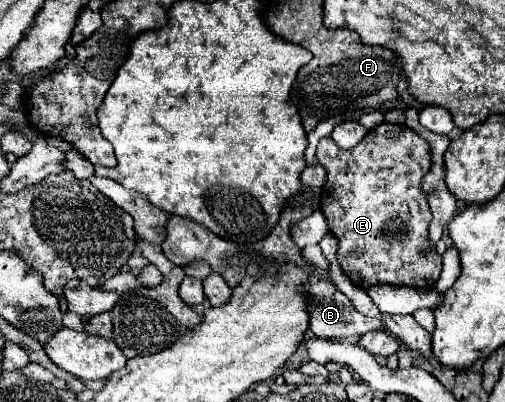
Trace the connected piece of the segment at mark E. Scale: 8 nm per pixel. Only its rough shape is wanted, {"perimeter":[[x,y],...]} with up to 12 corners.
{"perimeter":[[427,141],[317,145],[321,211],[361,289],[433,289]]}

